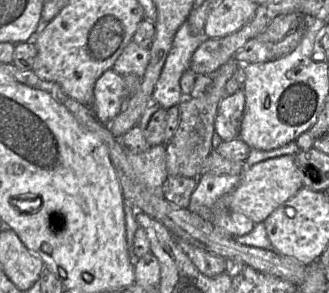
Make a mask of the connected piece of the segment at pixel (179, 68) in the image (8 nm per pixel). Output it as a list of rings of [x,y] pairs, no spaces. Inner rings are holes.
[[[187,22],[179,28],[153,91],[155,105],[168,110],[184,100],[180,79],[189,69],[195,50],[205,39],[204,34],[193,34]]]

